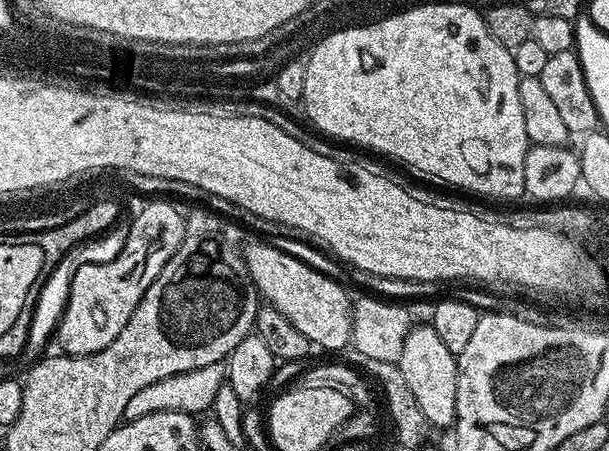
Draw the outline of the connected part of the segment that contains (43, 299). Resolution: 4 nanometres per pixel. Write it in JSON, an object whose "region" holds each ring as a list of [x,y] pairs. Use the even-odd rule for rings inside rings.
{"region":[[[126,220],[119,221],[106,235],[85,241],[76,245],[51,269],[41,286],[37,289],[37,301],[33,310],[33,318],[29,324],[29,332],[25,342],[23,357],[28,358],[30,362],[35,362],[45,353],[48,340],[51,341],[56,327],[59,324],[65,306],[68,304],[69,287],[72,284],[73,274],[83,264],[95,264],[98,261],[109,261],[121,252],[125,245],[126,238],[129,237],[130,222]]]}

